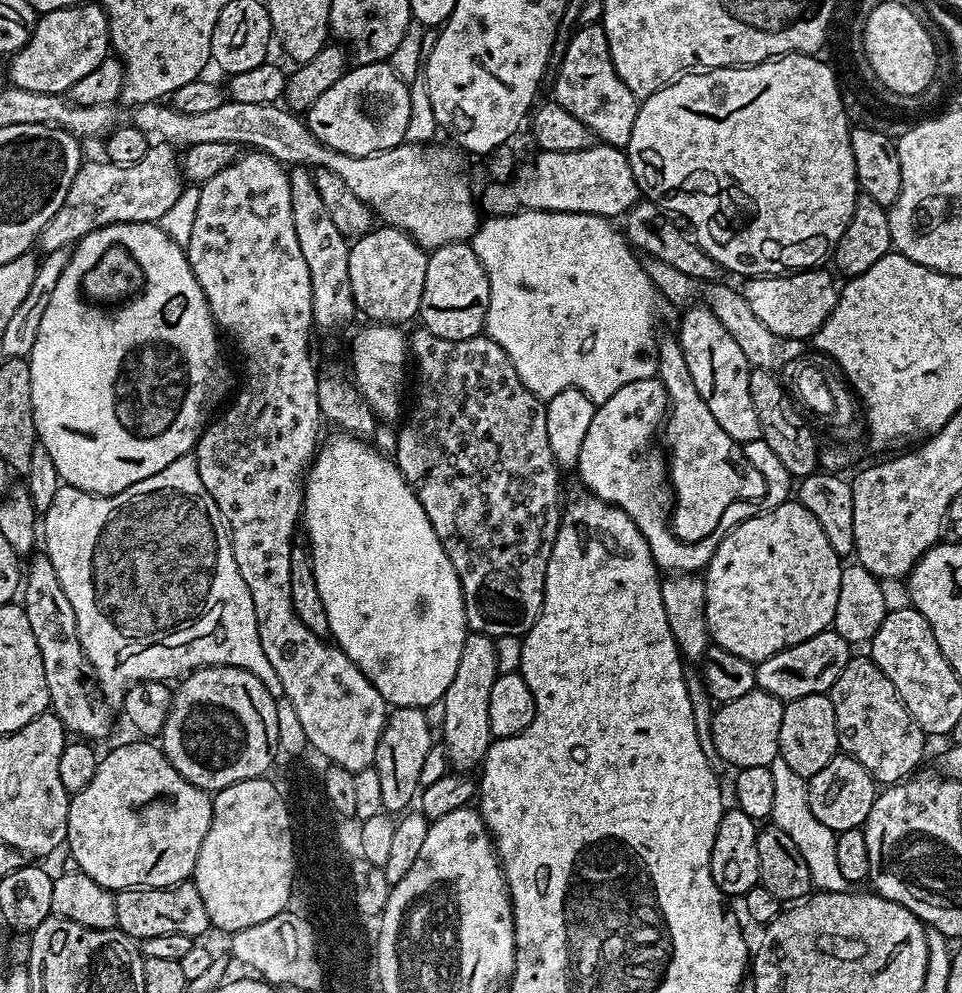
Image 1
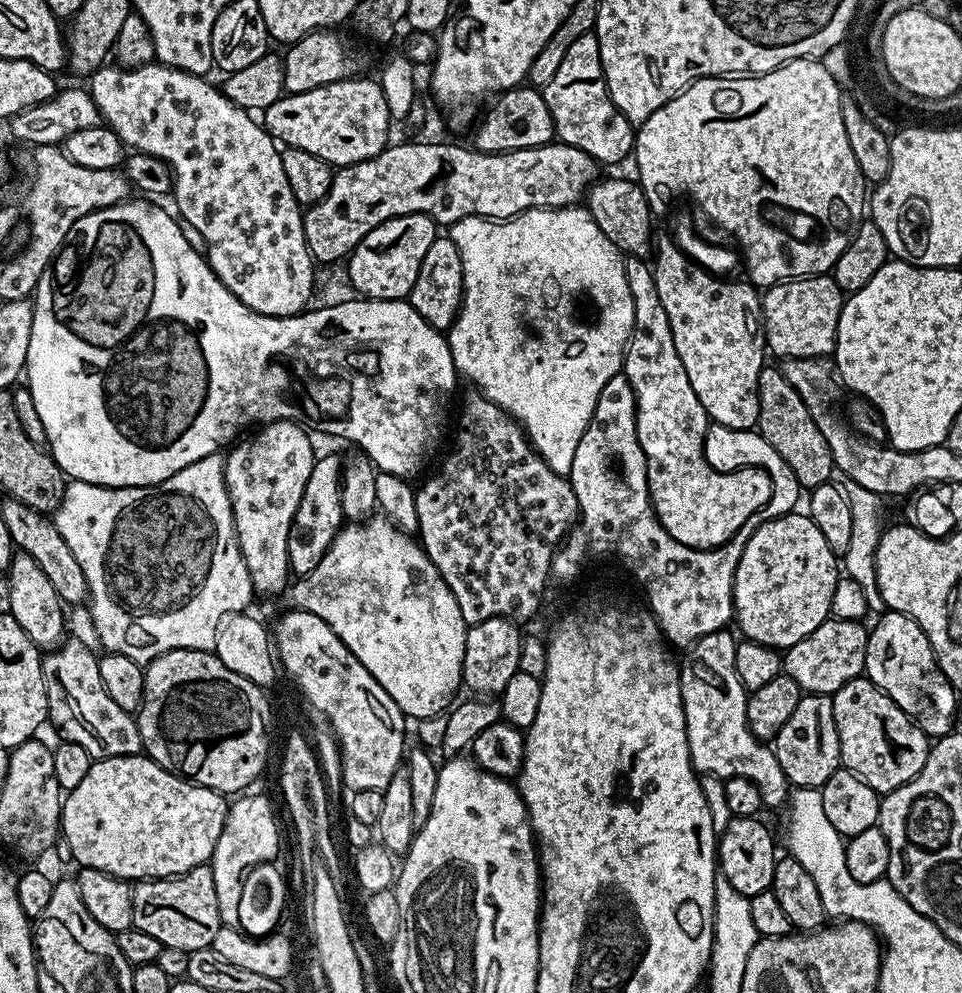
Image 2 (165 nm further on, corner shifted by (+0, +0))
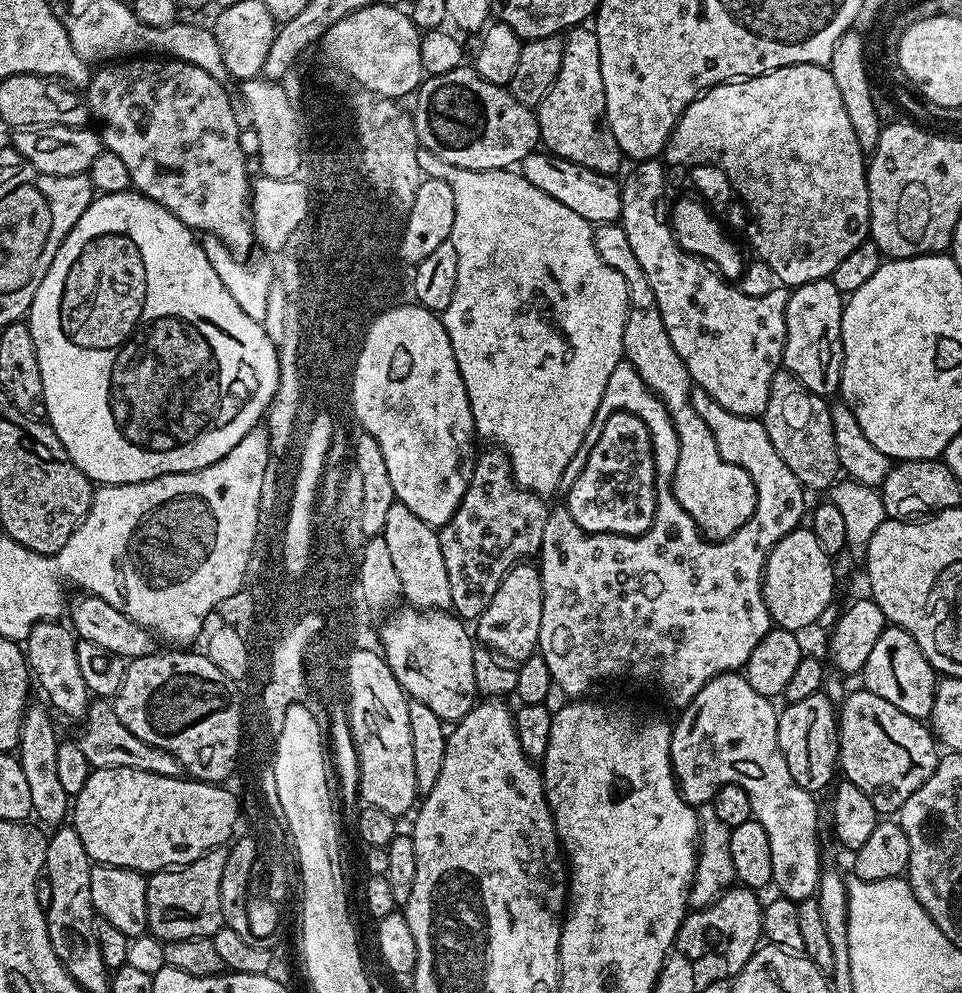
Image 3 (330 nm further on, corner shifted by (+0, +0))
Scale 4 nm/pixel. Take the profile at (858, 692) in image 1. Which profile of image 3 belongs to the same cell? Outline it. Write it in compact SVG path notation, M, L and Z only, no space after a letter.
M867 690L849 691L838 708L840 730L839 771L874 802L878 814L896 814L900 807L934 774L938 741L927 723L902 714L898 706Z

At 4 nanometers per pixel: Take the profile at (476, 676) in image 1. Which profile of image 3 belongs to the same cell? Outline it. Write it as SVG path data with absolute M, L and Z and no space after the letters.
M532 562L513 564L502 578L494 598L490 598L490 606L486 606L480 619L475 621L475 639L505 661L519 662L537 651L541 630L542 578L539 567Z

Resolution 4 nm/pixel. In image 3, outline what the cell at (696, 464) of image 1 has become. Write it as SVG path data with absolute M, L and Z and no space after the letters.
M620 223L595 225L592 237L594 250L610 266L610 270L618 270L626 278L628 287L628 321L624 331L624 356L627 363L638 370L638 378L666 406L669 418L676 431L678 442L678 458L676 468L672 471L672 493L690 514L700 535L715 542L730 538L746 523L756 509L756 487L742 466L726 462L714 442L714 434L710 430L707 419L692 405L694 385L692 375L686 370L682 358L678 358L678 350L670 342L670 334L666 334L666 322L662 322L662 314L656 305L654 290L650 290L650 282L642 265L634 255L634 249L626 239L626 230Z

